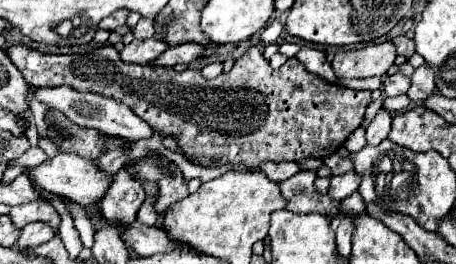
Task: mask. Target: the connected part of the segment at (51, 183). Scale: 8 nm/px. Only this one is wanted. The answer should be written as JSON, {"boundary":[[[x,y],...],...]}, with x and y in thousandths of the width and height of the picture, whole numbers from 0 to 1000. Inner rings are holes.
{"boundary":[[[125,583],[121,598],[94,614],[90,629],[72,636],[64,652],[64,667],[72,667],[86,705],[94,705],[99,720],[125,735],[125,742],[138,742],[138,750],[151,750],[169,773],[208,773],[208,765],[221,765],[221,750],[235,735],[243,689],[248,689],[248,667],[226,652],[208,614],[195,614],[186,598],[169,598],[160,583]],[[169,697],[195,697],[195,705],[169,705]]]}

